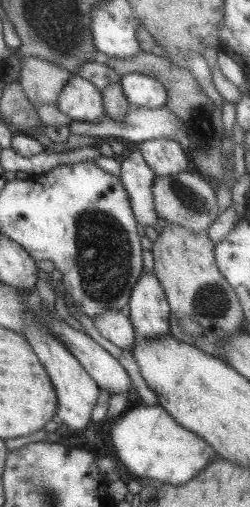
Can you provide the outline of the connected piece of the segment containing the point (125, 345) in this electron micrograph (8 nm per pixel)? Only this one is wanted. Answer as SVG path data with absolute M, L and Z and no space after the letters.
M108 310L93 318L97 332L121 350L131 350L134 345L135 333L131 321L124 310Z

